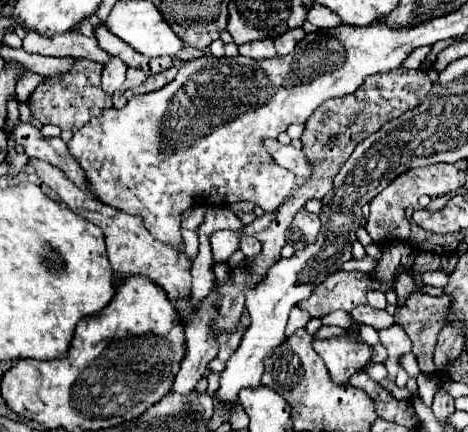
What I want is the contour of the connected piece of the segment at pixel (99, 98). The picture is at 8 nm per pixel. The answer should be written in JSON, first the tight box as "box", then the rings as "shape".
{"box":[28,59,112,133],"shape":[[[78,59],[68,73],[48,77],[48,81],[38,85],[28,99],[32,117],[38,119],[42,125],[52,123],[52,125],[58,125],[60,129],[68,129],[72,133],[78,131],[80,127],[84,127],[92,117],[100,115],[106,107],[112,107],[112,99],[100,87],[102,69],[104,69],[102,63]]]}

